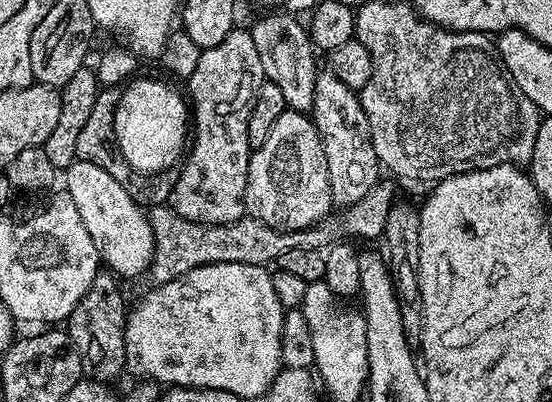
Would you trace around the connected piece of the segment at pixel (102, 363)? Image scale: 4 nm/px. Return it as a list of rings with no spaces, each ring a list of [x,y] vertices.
[[[100,271],[93,279],[89,291],[73,307],[65,322],[65,332],[73,339],[77,355],[81,355],[84,374],[92,381],[112,383],[124,376],[127,368],[125,359],[125,327],[127,326],[128,306],[123,306],[123,295],[119,291],[120,282],[114,273]]]

